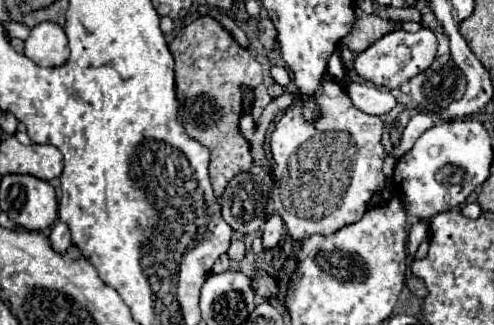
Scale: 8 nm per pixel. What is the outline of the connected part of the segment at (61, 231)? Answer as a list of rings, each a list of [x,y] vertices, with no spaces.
[[[58,220],[50,230],[50,240],[58,252],[64,252],[70,246],[70,228]]]

